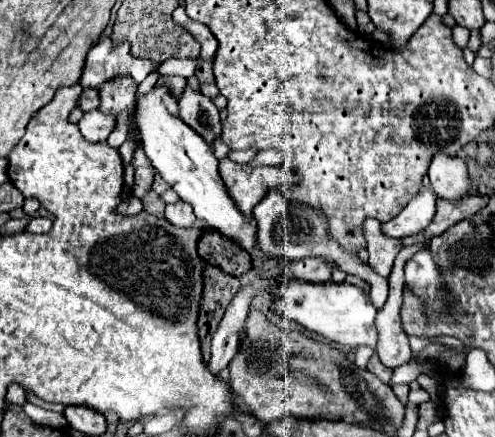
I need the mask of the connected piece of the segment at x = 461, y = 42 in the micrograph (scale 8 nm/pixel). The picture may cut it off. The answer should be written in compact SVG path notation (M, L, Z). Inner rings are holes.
M455 25L451 29L451 37L453 37L453 43L459 47L459 49L465 49L467 47L467 41L469 41L469 31L465 27L459 27Z

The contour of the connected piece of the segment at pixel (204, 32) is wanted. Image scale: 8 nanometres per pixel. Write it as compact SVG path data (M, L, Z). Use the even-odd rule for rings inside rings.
M177 7L173 11L173 19L175 23L181 23L183 29L187 29L199 43L201 43L201 59L207 59L211 61L215 57L215 51L217 51L217 39L215 35L207 29L207 25L199 23L199 21L193 21L187 13L185 13L185 7Z

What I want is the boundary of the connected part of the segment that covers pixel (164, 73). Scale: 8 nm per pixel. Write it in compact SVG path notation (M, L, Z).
M169 59L159 67L159 77L169 77L169 75L183 75L191 77L195 75L197 59Z

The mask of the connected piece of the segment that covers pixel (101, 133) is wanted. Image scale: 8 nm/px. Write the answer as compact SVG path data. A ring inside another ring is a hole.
M95 109L91 113L85 113L77 125L81 129L81 135L87 141L91 141L91 143L105 141L109 137L109 133L115 129L115 115L101 113L99 109Z

